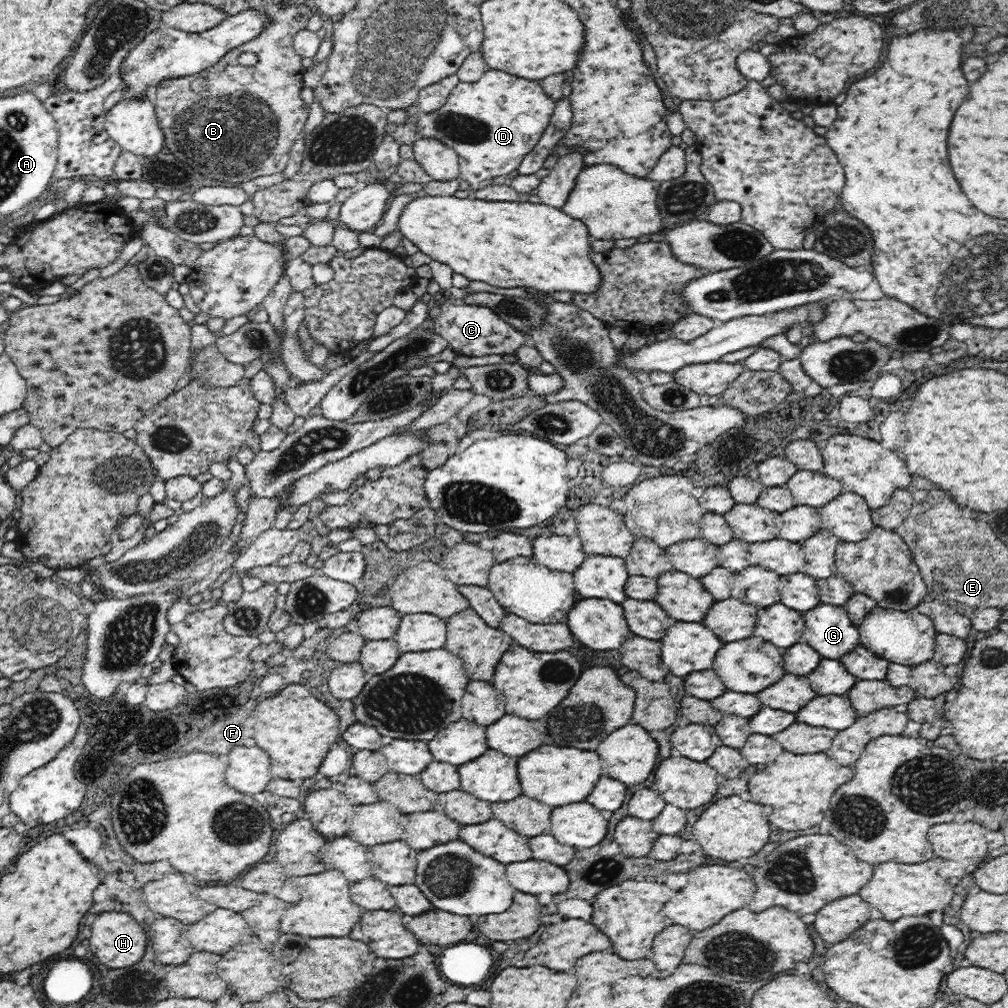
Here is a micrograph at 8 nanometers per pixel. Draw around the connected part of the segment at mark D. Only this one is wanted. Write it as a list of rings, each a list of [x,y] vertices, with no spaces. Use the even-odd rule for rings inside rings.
[[[489,69],[478,82],[458,84],[442,108],[419,114],[417,136],[435,138],[452,147],[459,156],[459,177],[478,190],[486,179],[519,169],[522,159],[546,132],[554,106],[538,82]]]

